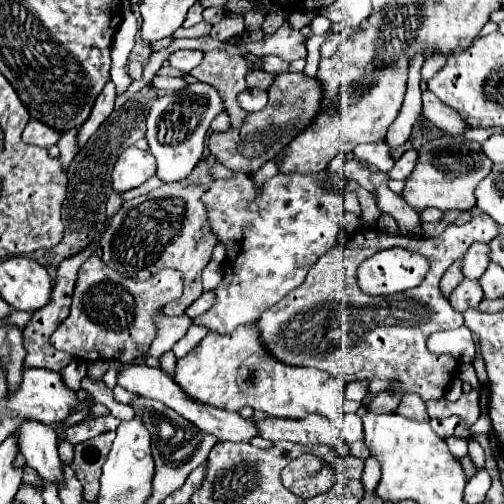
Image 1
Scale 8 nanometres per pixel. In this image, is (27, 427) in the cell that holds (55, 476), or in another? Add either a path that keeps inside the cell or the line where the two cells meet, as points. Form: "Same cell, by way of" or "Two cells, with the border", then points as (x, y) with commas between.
Same cell, by way of (45, 470)

